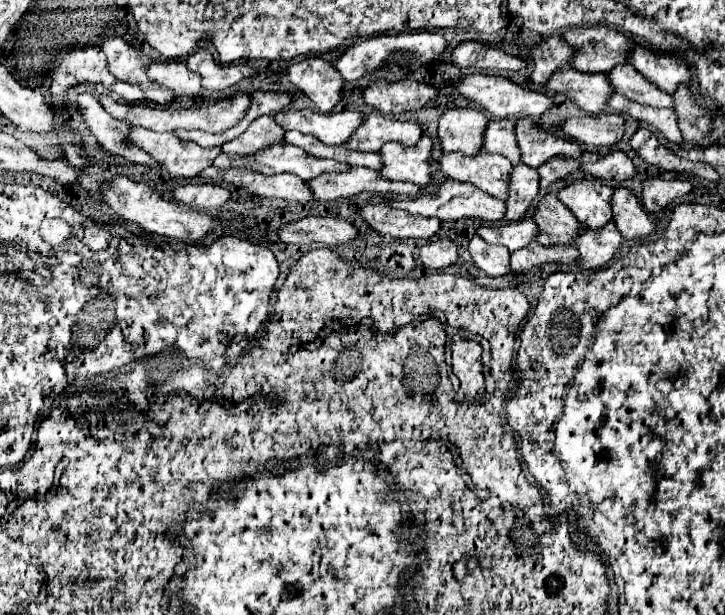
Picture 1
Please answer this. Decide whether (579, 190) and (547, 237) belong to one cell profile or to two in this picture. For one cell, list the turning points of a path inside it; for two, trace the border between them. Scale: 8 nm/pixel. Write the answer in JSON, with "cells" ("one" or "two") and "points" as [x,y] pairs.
{"cells":"two","points":[[554,193],[557,200],[570,209],[572,215],[582,225]]}

